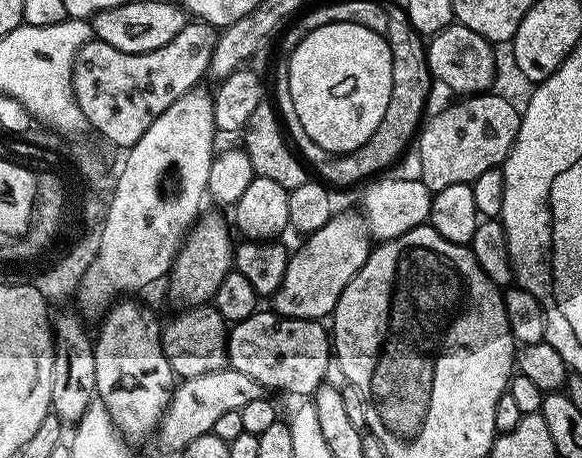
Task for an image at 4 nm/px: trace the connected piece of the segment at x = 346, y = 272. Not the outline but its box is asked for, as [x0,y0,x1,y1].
[271,210,371,321]

